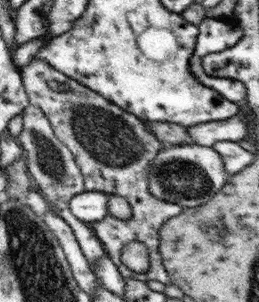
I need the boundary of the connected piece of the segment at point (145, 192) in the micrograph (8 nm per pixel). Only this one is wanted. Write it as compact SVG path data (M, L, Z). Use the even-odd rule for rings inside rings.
M34 57L20 70L23 87L30 105L36 105L48 118L56 138L73 153L81 169L86 191L99 191L107 195L123 197L130 208L131 220L118 219L110 213L91 224L92 230L102 242L107 256L116 264L124 278L143 282L160 281L166 286L173 283L159 252L159 231L162 224L183 213L180 205L154 197L149 190L148 172L159 151L167 145L158 141L149 131L146 122L110 103L98 93L73 78L67 77L43 59ZM137 241L148 247L150 265L147 272L136 273L121 261L121 249Z

